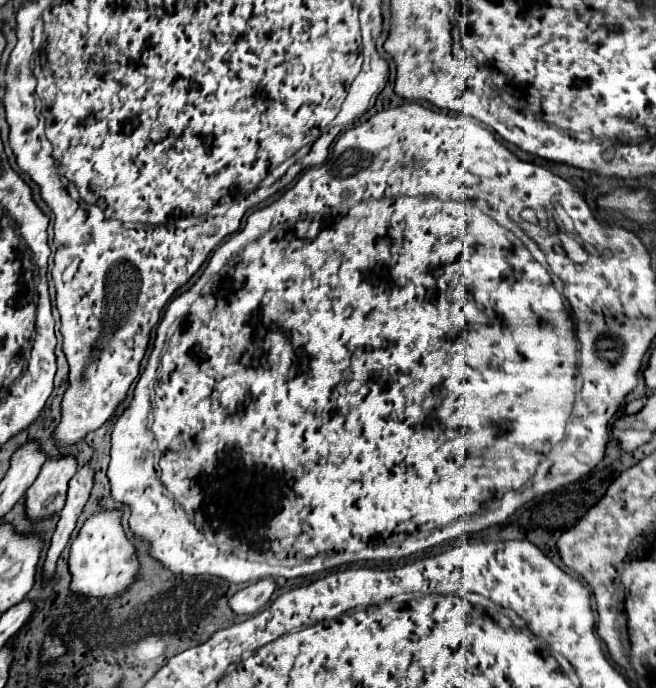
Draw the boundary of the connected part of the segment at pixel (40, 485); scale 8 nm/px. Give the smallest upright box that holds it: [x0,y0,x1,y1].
[25,456,77,520]

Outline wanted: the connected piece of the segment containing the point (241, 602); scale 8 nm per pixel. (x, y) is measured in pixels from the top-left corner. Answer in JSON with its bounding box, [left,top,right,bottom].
[231,578,275,614]

